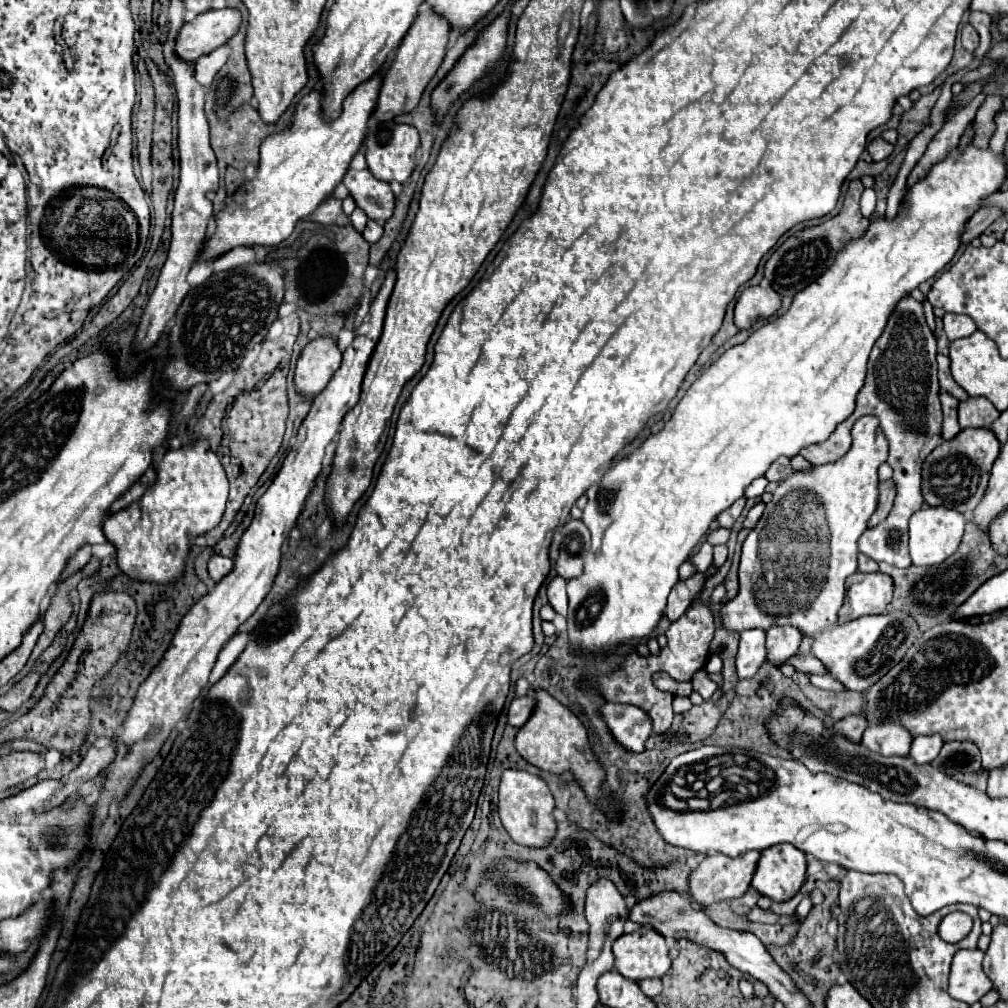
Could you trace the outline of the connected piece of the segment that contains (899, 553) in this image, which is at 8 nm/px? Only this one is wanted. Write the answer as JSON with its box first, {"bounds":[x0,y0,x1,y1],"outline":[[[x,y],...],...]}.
{"bounds":[800,294,942,568],"outline":[[[906,294],[890,314],[882,336],[872,348],[866,382],[858,392],[854,414],[846,418],[846,422],[840,422],[828,440],[810,444],[800,450],[800,454],[814,466],[836,462],[850,448],[852,424],[866,414],[878,416],[880,428],[890,446],[888,464],[894,470],[892,482],[896,486],[896,500],[888,518],[878,526],[868,528],[858,540],[860,552],[876,562],[888,562],[898,568],[908,568],[912,564],[908,554],[908,520],[924,504],[920,492],[920,484],[922,484],[920,470],[926,456],[942,442],[942,434],[940,434],[942,408],[938,394],[940,388],[938,388],[938,366],[936,366],[936,338],[926,324],[922,302]]]}

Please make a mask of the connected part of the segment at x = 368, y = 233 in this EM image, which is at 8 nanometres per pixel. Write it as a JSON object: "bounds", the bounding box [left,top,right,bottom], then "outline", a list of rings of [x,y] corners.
{"bounds":[362,220,382,244],"outline":[[[368,220],[362,236],[364,236],[370,244],[374,244],[374,242],[378,242],[380,236],[382,236],[382,226],[380,226],[376,220]]]}

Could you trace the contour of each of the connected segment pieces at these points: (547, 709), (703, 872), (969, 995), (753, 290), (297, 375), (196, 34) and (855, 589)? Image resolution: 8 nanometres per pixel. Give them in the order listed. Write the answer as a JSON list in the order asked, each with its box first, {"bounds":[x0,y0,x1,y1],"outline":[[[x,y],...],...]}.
[{"bounds":[516,688,604,802],"outline":[[[542,688],[534,690],[534,710],[528,718],[528,722],[518,730],[516,734],[516,750],[520,752],[520,756],[542,768],[548,772],[564,772],[564,770],[572,770],[576,780],[582,782],[582,788],[586,790],[588,798],[594,802],[600,802],[602,792],[598,790],[604,770],[602,766],[598,766],[598,760],[594,758],[594,754],[588,748],[588,738],[586,738],[586,728],[582,726],[582,722],[564,706],[560,704],[552,694],[548,694]]]},{"bounds":[688,852,758,908],"outline":[[[748,852],[748,854],[742,854],[738,858],[730,858],[730,856],[724,856],[724,854],[706,856],[700,862],[700,866],[696,870],[692,870],[690,880],[688,880],[688,890],[690,890],[694,904],[700,906],[700,908],[706,908],[714,902],[732,900],[732,898],[742,896],[750,886],[756,864],[758,864],[758,852]]]},{"bounds":[948,950,990,1004],"outline":[[[958,950],[952,960],[948,994],[966,1004],[978,1002],[990,988],[990,980],[982,970],[982,950]]]},{"bounds":[734,286,780,330],"outline":[[[750,286],[746,288],[734,308],[734,324],[740,330],[752,328],[754,320],[766,320],[780,308],[780,296],[772,288]]]},{"bounds":[294,336,342,400],"outline":[[[324,336],[310,342],[302,350],[294,370],[294,384],[298,394],[314,400],[314,396],[318,396],[326,388],[332,374],[340,368],[340,362],[342,352],[338,350],[334,338]]]},{"bounds":[174,8,242,62],"outline":[[[234,8],[202,12],[182,26],[174,50],[186,62],[196,62],[198,56],[226,44],[238,32],[240,22],[242,14]]]},{"bounds":[840,572,894,624],"outline":[[[856,572],[846,580],[846,600],[840,610],[840,624],[866,614],[884,614],[892,600],[894,580],[882,572]]]}]

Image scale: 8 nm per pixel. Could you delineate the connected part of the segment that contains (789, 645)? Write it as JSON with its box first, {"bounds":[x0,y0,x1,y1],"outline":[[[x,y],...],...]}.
{"bounds":[766,626,802,666],"outline":[[[772,626],[766,632],[766,658],[770,664],[774,666],[782,666],[788,658],[792,658],[798,652],[802,634],[796,628],[780,628],[780,626]]]}

